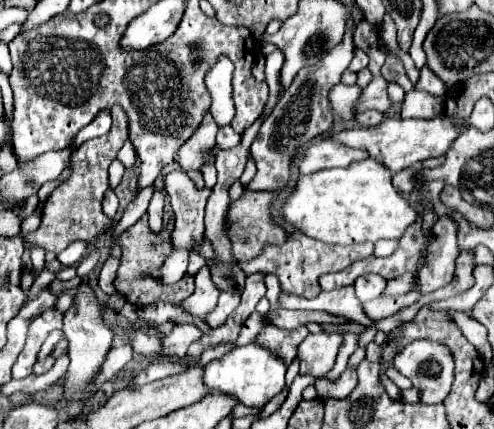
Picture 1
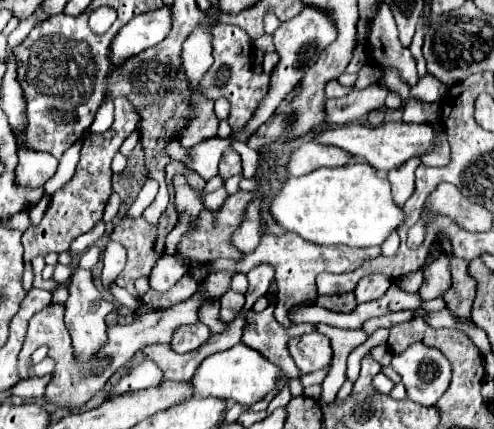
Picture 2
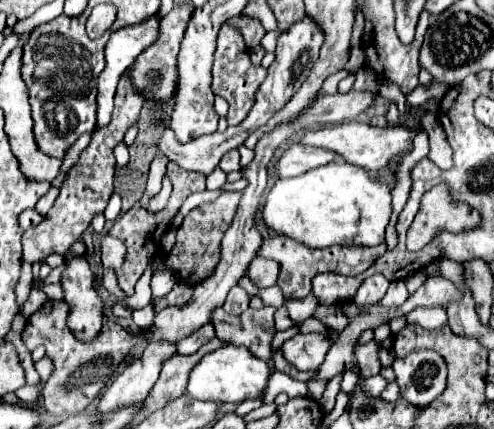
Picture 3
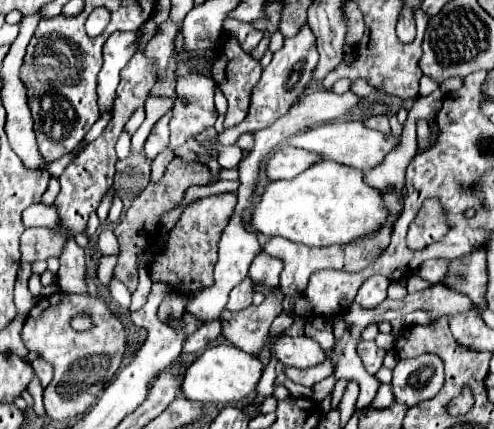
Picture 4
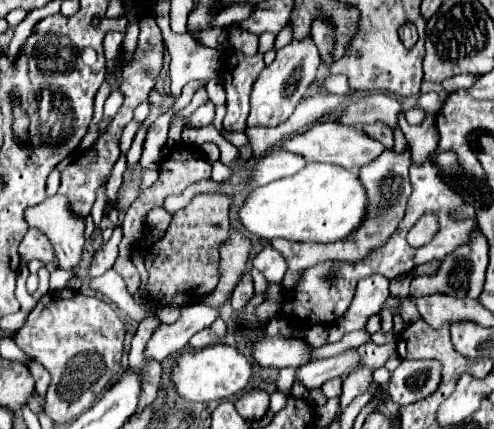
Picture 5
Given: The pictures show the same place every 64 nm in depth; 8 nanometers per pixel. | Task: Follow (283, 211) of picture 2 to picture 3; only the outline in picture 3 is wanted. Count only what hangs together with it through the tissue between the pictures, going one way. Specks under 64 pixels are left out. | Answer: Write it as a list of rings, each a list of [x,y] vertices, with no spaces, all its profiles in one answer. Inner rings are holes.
[[[346,160],[332,162],[310,170],[296,178],[276,180],[274,188],[270,190],[266,204],[264,204],[264,222],[276,230],[278,234],[292,236],[294,240],[304,242],[312,248],[326,248],[326,246],[380,246],[384,242],[386,226],[392,218],[392,204],[390,204],[390,188],[378,180],[374,180],[364,168],[354,166]]]

